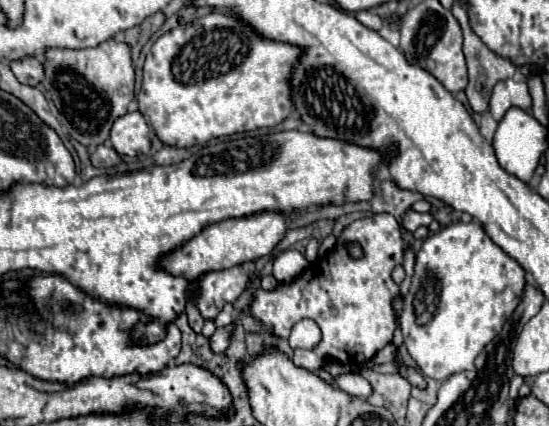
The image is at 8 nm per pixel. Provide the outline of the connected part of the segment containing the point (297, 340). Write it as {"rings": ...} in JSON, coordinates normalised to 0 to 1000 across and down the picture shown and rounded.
{"rings":[[[550,749],[536,763],[532,782],[528,782],[528,810],[532,819],[550,815],[550,819],[572,819],[572,810],[579,810],[579,800],[587,796],[587,782],[579,772],[579,763],[568,749]]]}

